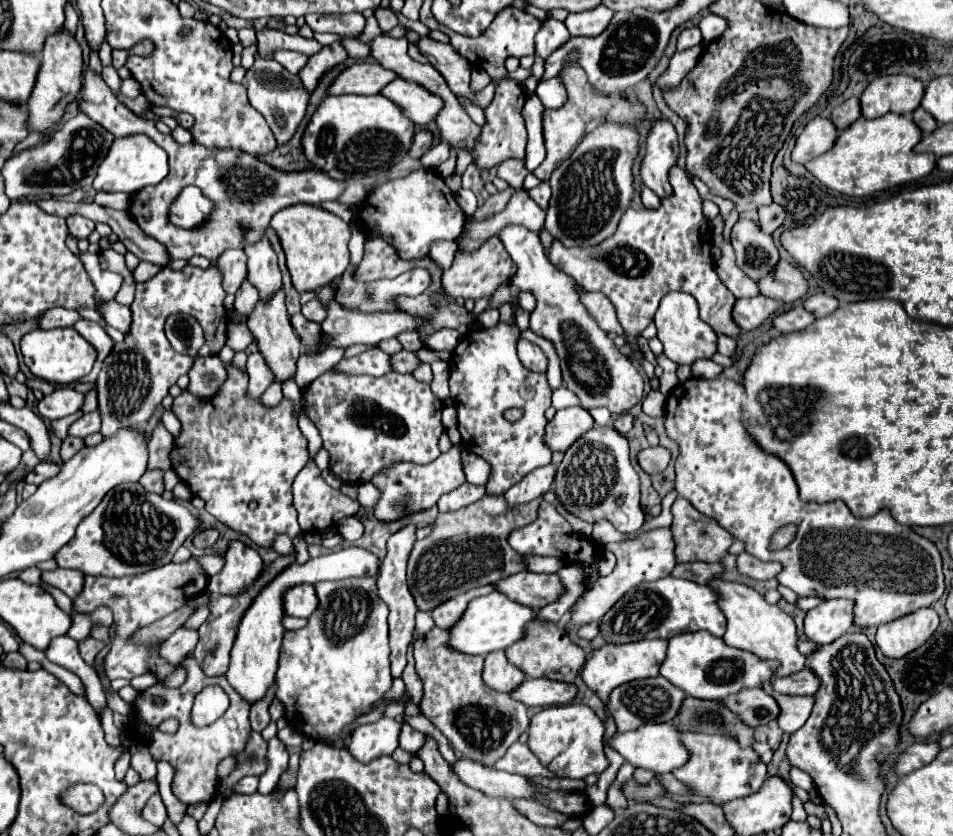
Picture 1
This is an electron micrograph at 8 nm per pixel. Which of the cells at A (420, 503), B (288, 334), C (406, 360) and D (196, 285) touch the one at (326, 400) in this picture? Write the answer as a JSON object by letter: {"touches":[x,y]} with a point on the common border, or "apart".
{"A":{"touches":[404,461]},"B":"apart","C":{"touches":[401,372]},"D":"apart"}

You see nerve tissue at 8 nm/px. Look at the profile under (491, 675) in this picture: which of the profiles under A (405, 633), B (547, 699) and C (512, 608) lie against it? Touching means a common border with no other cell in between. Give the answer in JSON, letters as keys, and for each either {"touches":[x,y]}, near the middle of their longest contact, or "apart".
{"A":"apart","B":{"touches":[518,686]},"C":{"touches":[494,650]}}

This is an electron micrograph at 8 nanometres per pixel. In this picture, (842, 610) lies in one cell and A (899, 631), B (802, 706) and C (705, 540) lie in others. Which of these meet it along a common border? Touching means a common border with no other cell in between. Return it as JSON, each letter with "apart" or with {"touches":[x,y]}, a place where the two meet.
{"A":"apart","B":"apart","C":"apart"}

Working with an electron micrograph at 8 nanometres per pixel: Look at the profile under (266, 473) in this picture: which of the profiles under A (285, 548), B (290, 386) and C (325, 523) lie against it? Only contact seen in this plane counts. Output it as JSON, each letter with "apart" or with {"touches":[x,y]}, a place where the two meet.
{"A":{"touches":[279,535]},"B":{"touches":[293,405]},"C":{"touches":[292,497]}}

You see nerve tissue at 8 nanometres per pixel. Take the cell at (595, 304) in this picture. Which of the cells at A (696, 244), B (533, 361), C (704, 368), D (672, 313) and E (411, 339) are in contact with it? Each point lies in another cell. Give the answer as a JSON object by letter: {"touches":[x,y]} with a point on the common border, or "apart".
{"A":{"touches":[611,302]},"B":"apart","C":"apart","D":"apart","E":"apart"}

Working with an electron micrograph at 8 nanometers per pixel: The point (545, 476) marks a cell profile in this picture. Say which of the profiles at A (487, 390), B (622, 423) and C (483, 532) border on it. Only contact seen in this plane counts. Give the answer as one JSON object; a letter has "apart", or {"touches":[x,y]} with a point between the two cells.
{"A":{"touches":[525,475]},"B":"apart","C":{"touches":[521,503]}}

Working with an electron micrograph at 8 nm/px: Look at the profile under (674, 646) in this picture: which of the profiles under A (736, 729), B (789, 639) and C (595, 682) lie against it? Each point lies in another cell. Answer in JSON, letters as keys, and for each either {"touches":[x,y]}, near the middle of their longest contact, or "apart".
{"A":{"touches":[704,698]},"B":{"touches":[755,654]},"C":{"touches":[664,658]}}

